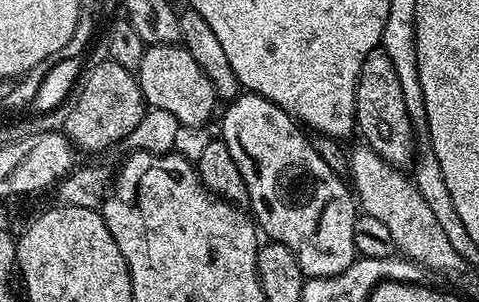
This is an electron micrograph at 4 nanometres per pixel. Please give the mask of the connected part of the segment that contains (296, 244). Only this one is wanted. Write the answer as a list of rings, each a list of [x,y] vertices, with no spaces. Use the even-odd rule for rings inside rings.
[[[243,91],[236,99],[229,101],[225,108],[220,139],[228,146],[232,159],[236,161],[236,170],[240,170],[244,178],[246,200],[257,227],[265,235],[267,232],[270,240],[288,246],[292,254],[296,254],[296,262],[300,262],[302,275],[307,278],[335,276],[348,270],[348,266],[352,266],[356,259],[352,238],[356,197],[351,185],[334,172],[332,166],[320,158],[320,154],[316,154],[311,137],[305,136],[307,133],[300,127],[299,121],[280,106],[268,102],[268,98]]]

